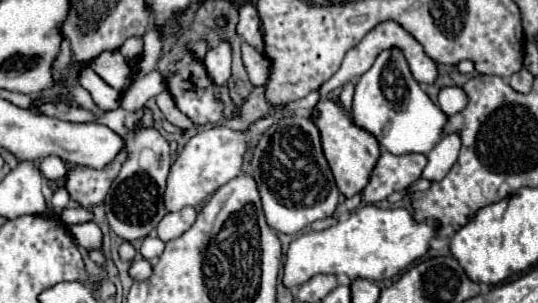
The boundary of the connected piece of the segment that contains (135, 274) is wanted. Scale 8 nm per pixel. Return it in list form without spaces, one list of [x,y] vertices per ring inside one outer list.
[[[138,260],[138,262],[132,262],[128,274],[132,276],[132,280],[146,280],[152,274],[152,266],[148,260]]]

